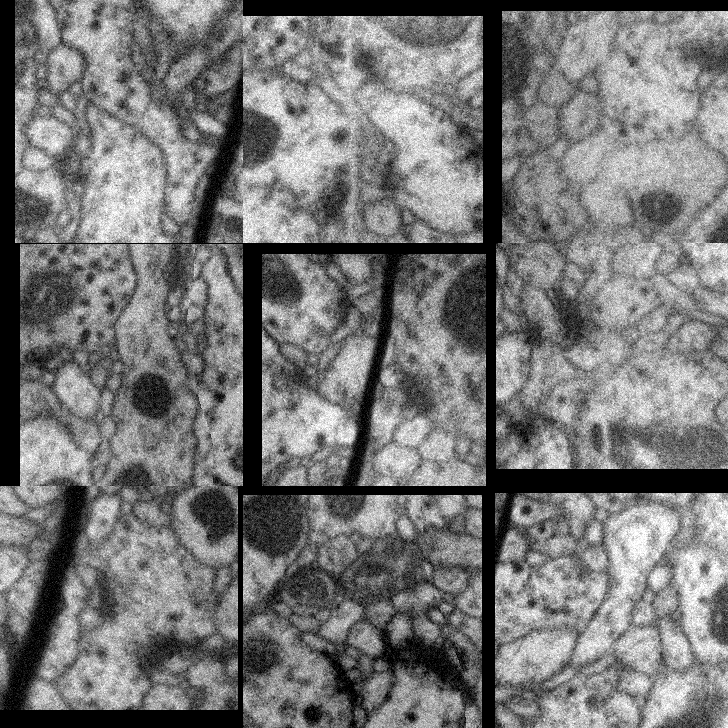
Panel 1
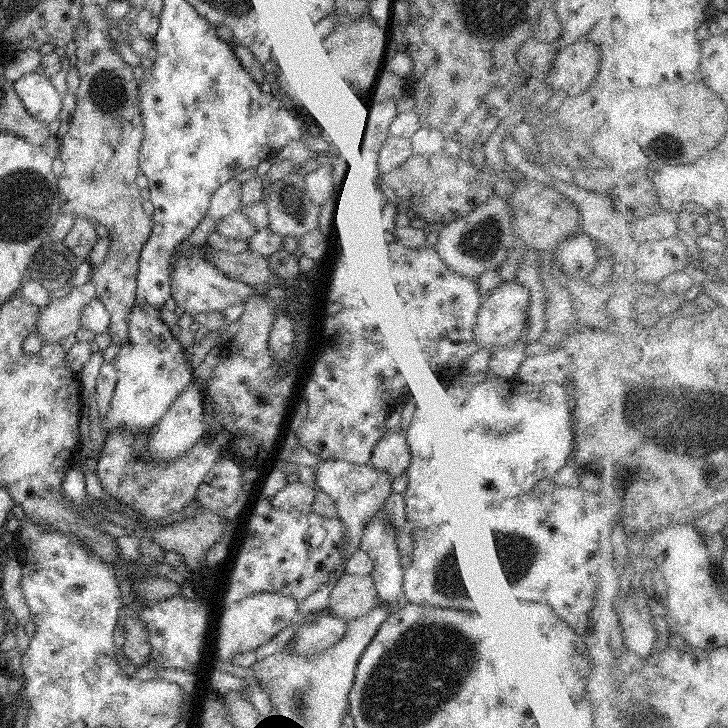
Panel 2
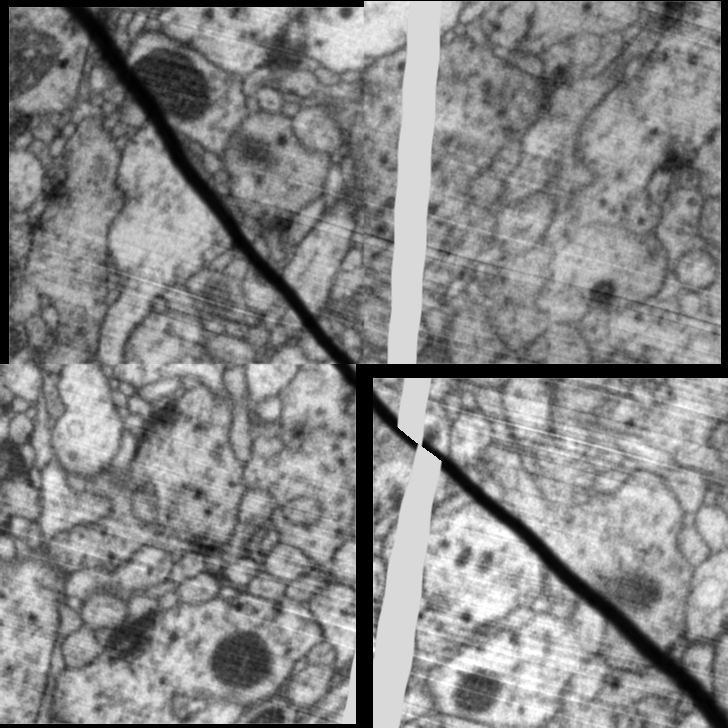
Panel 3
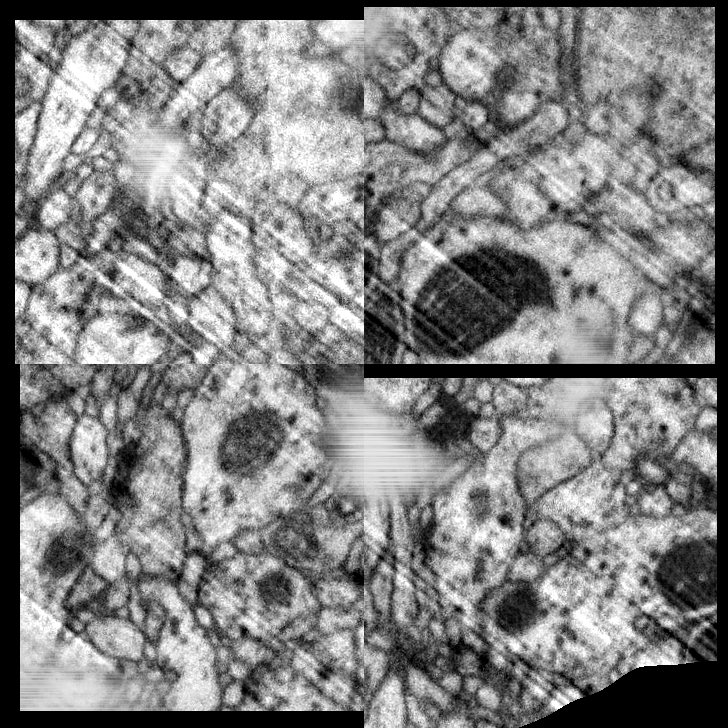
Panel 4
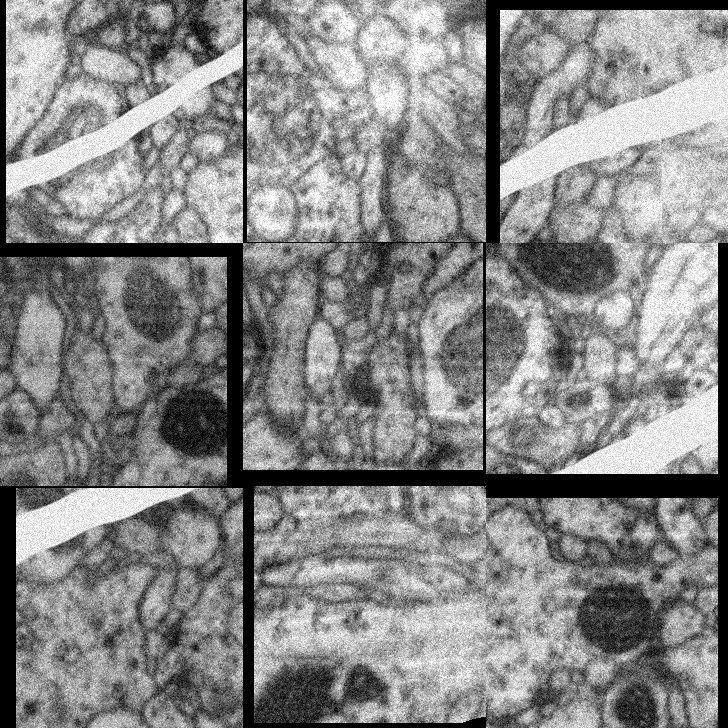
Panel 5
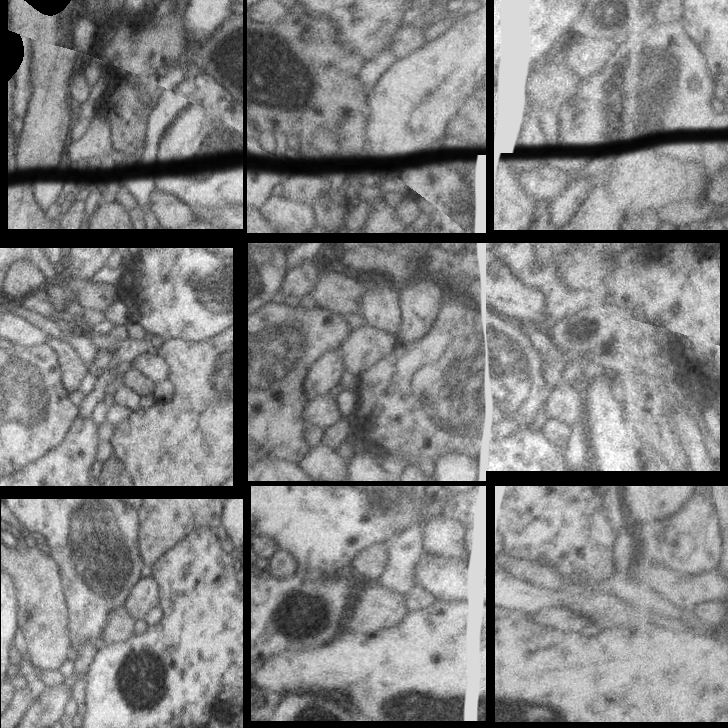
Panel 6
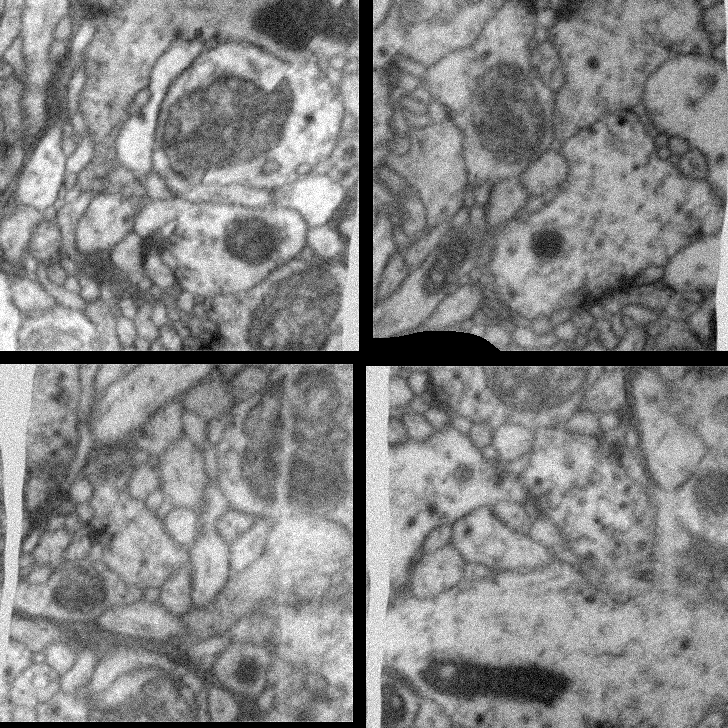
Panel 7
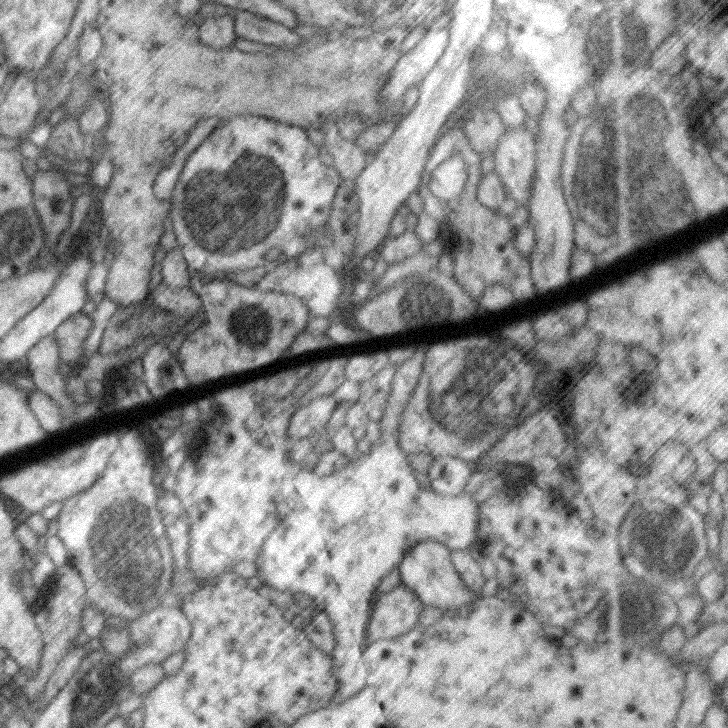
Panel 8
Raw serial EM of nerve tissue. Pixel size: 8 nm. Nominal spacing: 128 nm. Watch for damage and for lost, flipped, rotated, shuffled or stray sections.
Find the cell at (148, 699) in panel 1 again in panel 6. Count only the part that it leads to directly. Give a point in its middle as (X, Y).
(444, 536)

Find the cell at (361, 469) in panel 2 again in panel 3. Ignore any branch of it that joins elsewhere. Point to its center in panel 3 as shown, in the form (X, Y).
(287, 564)

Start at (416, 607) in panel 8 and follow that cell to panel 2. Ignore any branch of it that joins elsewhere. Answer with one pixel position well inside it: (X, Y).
(353, 597)

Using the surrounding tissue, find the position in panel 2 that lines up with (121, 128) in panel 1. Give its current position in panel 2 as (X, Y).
(62, 556)

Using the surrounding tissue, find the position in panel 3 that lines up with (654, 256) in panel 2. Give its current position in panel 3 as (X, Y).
(592, 419)

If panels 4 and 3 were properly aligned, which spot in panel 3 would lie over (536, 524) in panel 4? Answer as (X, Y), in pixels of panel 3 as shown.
(85, 600)

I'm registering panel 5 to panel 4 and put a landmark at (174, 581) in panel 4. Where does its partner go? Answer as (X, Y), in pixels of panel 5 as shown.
(178, 13)

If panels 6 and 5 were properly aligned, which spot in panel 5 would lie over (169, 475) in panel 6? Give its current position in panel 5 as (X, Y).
(30, 714)

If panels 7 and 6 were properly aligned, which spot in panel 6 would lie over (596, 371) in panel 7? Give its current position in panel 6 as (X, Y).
(540, 389)

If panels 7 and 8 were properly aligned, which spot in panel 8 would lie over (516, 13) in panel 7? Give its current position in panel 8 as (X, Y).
(129, 453)

